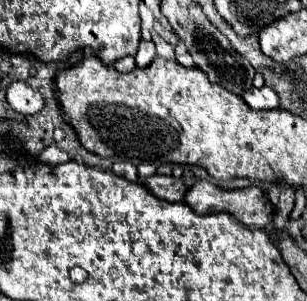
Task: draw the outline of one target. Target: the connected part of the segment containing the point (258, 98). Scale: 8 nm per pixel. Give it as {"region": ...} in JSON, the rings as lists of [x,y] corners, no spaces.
{"region":[[[262,87],[262,89],[250,89],[244,93],[244,101],[252,107],[252,109],[262,109],[262,111],[270,111],[270,109],[278,109],[280,107],[280,97],[274,93],[274,89],[270,87]]]}

